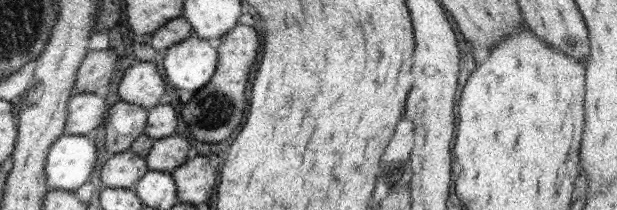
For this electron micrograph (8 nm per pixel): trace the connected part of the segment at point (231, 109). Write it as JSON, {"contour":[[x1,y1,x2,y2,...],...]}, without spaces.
{"contour":[[238,23,220,38,217,48,219,61,212,79,192,94,192,100,182,108,182,118,192,134,202,142,226,140,242,122,246,110,246,88,250,80,250,68,256,62,260,38,253,26]]}

